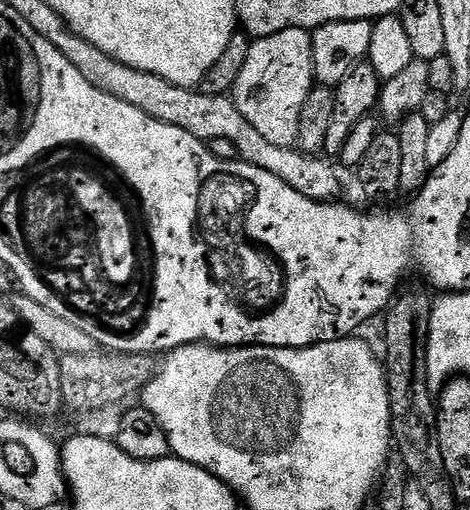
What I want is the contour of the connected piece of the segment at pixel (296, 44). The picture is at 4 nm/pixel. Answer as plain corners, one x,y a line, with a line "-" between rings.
292,27
249,44
247,59
231,90
234,105
271,145
293,147
299,137
303,101
313,92
313,37
306,28

